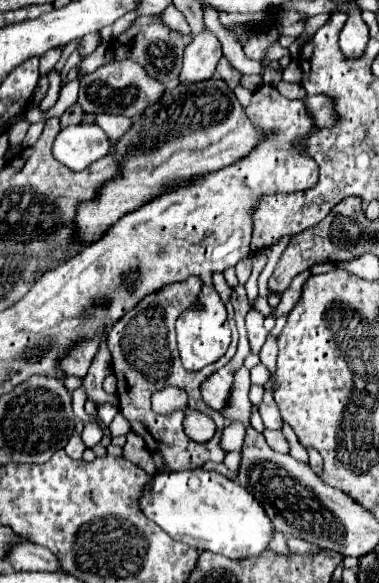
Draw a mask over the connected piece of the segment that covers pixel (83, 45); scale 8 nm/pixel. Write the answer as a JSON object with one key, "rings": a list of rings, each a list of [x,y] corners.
{"rings":[[[92,32],[90,34],[87,34],[80,40],[78,44],[78,51],[82,59],[88,57],[97,48],[100,40],[100,32]]]}

